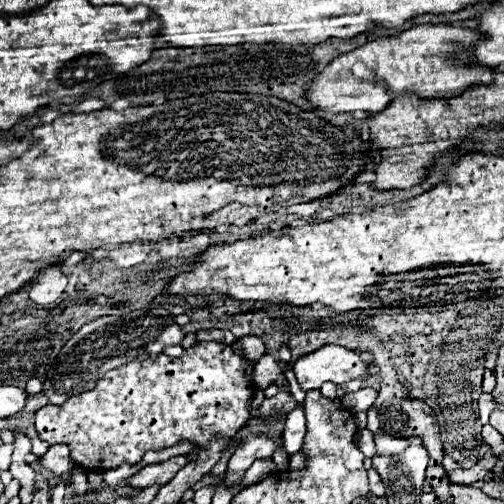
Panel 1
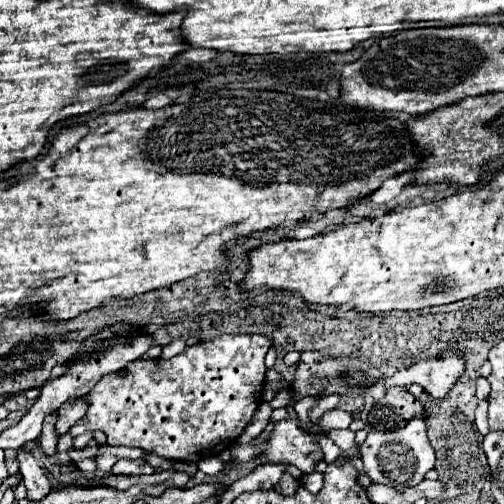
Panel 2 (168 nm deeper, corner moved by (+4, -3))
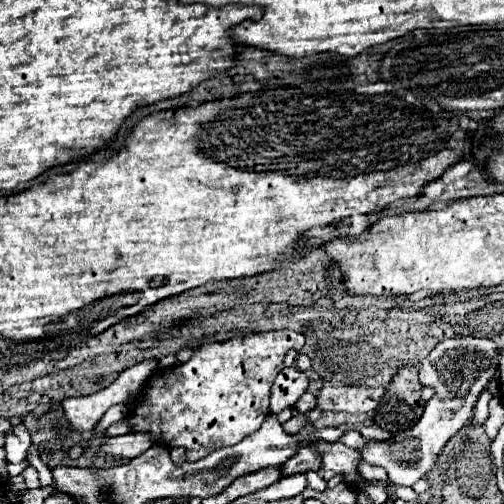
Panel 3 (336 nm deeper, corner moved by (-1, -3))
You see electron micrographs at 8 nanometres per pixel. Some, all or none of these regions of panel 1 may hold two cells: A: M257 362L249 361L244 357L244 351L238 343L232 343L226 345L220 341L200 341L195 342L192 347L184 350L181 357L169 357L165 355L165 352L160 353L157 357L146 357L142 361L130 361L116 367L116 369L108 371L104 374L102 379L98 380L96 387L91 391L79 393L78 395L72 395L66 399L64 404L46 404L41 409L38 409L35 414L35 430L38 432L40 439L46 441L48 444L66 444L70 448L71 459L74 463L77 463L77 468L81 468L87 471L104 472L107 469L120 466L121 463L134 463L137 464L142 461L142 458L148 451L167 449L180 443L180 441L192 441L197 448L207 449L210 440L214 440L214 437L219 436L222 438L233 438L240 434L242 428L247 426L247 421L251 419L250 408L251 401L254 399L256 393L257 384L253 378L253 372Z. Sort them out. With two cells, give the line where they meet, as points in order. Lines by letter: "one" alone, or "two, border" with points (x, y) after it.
A: one

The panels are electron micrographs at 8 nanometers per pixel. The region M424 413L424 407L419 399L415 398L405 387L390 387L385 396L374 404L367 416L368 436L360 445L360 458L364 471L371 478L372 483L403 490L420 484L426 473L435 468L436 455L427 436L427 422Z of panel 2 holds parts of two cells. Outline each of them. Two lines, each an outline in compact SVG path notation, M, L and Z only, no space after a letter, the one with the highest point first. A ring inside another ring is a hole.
M405 387L387 389L383 398L374 404L367 416L368 428L393 431L406 426L410 420L423 417L424 407Z
M417 417L406 426L393 431L369 428L366 440L360 445L361 461L372 483L403 490L420 484L429 470L435 468L436 455L427 436L425 417Z

